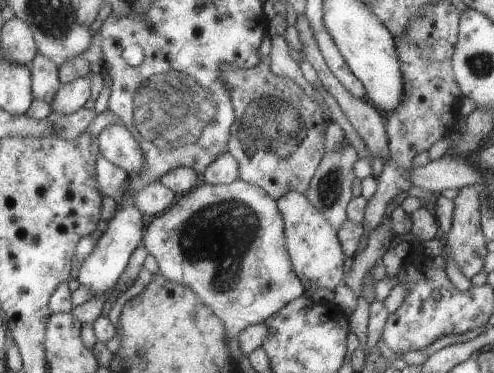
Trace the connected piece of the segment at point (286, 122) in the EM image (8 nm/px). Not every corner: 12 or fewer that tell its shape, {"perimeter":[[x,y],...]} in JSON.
{"perimeter":[[269,55],[219,65],[238,178],[305,195],[330,122]]}

